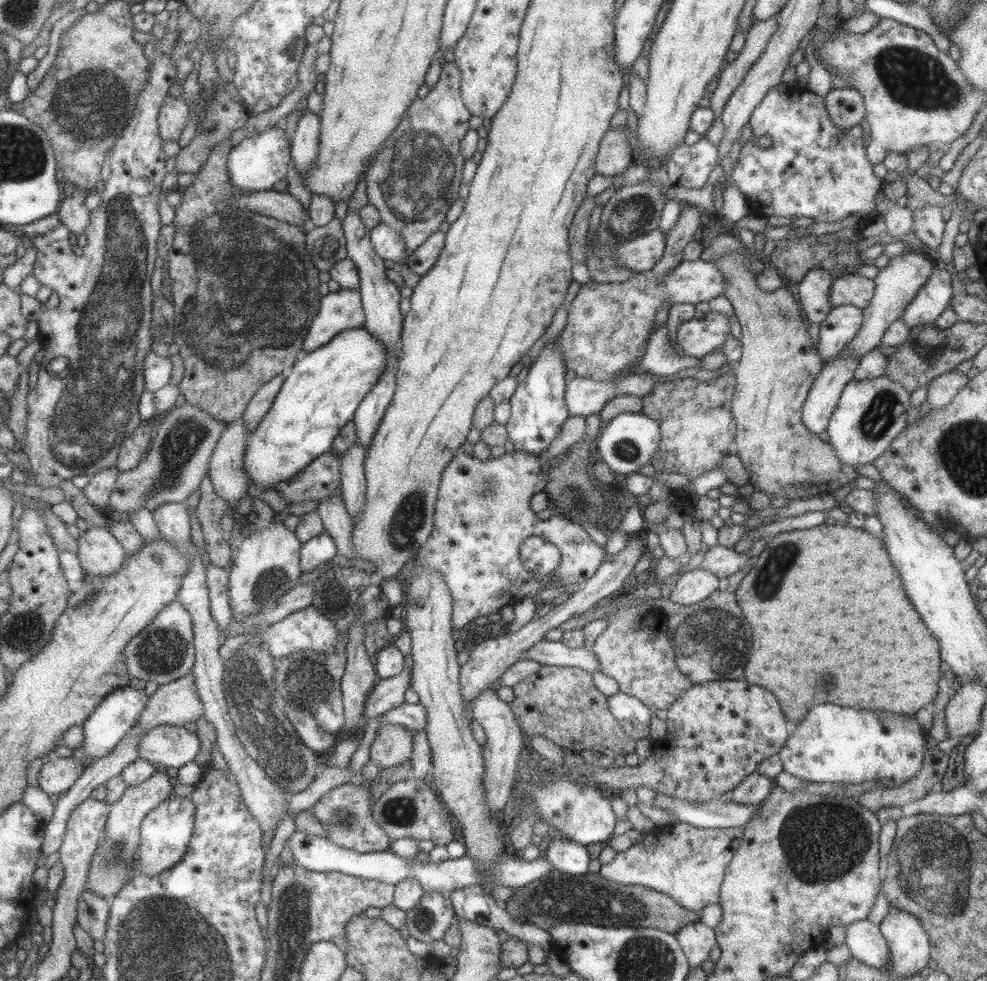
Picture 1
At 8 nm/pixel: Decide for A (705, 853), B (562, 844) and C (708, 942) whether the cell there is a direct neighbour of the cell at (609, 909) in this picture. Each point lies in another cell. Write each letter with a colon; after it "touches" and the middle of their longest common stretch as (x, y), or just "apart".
A: touches (651, 890)
B: touches (568, 873)
C: touches (685, 925)

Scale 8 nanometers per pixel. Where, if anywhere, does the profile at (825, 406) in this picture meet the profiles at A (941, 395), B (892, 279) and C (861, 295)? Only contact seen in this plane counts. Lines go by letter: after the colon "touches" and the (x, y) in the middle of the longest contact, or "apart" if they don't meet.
A: apart
B: touches (843, 356)
C: apart

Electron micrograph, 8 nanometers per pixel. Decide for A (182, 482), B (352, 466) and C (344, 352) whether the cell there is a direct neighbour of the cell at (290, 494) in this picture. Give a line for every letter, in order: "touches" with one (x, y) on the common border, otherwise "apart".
A: apart
B: touches (340, 475)
C: touches (299, 471)

